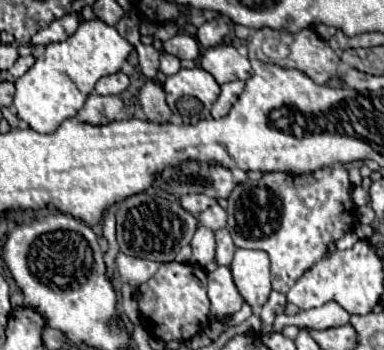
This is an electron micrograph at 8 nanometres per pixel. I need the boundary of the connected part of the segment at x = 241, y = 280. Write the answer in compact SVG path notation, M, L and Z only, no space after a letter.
M237 249L231 273L237 291L249 305L263 305L271 293L271 275L269 275L269 259L263 251Z

